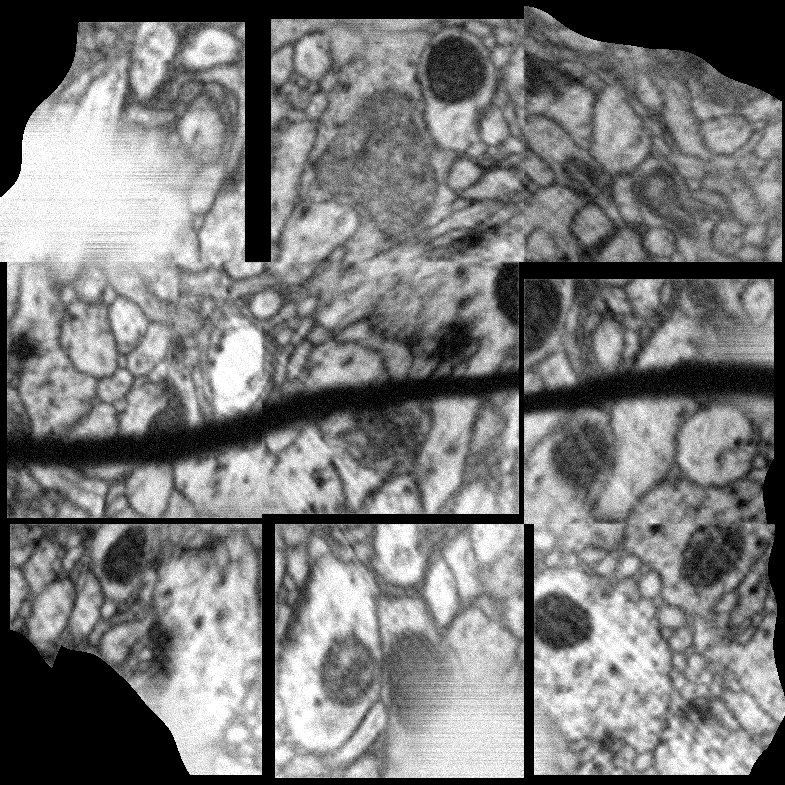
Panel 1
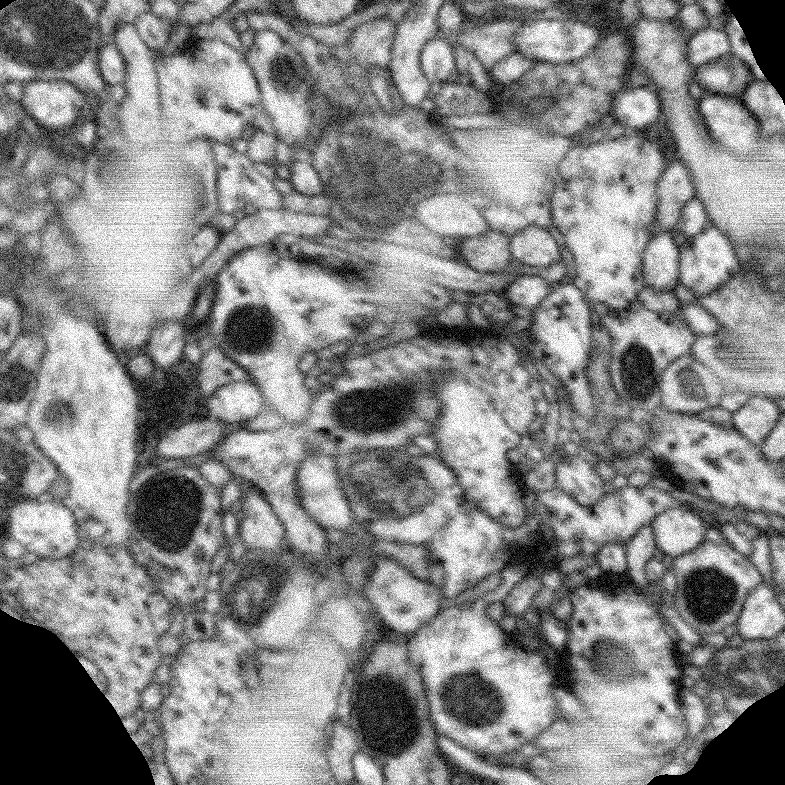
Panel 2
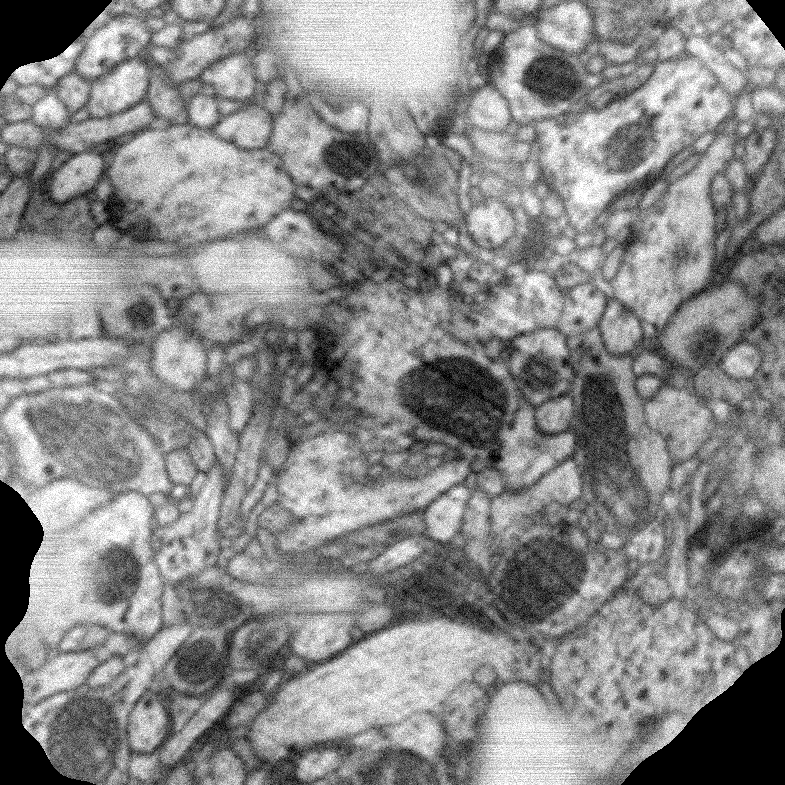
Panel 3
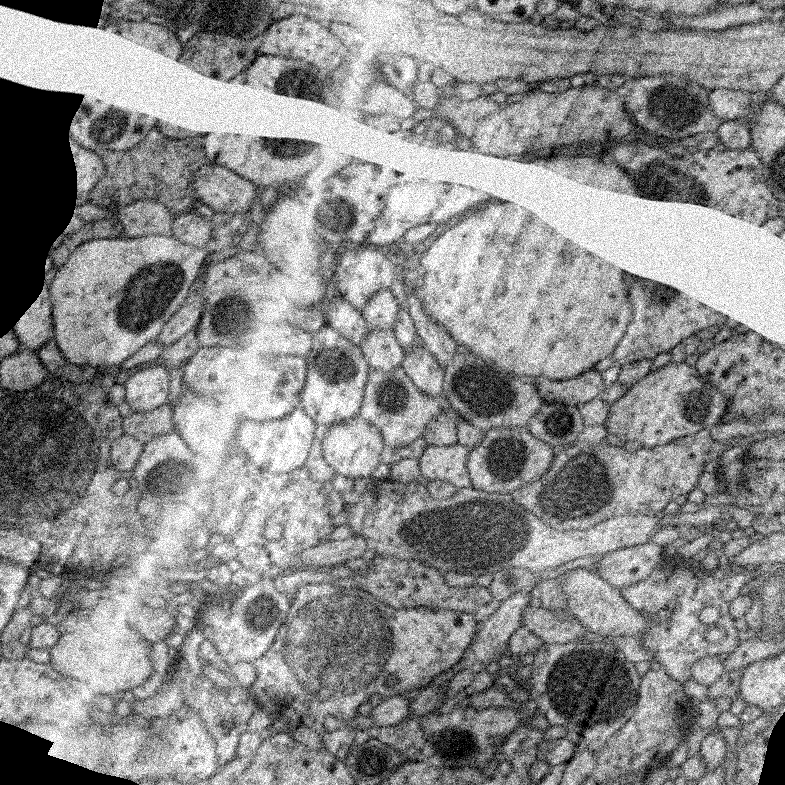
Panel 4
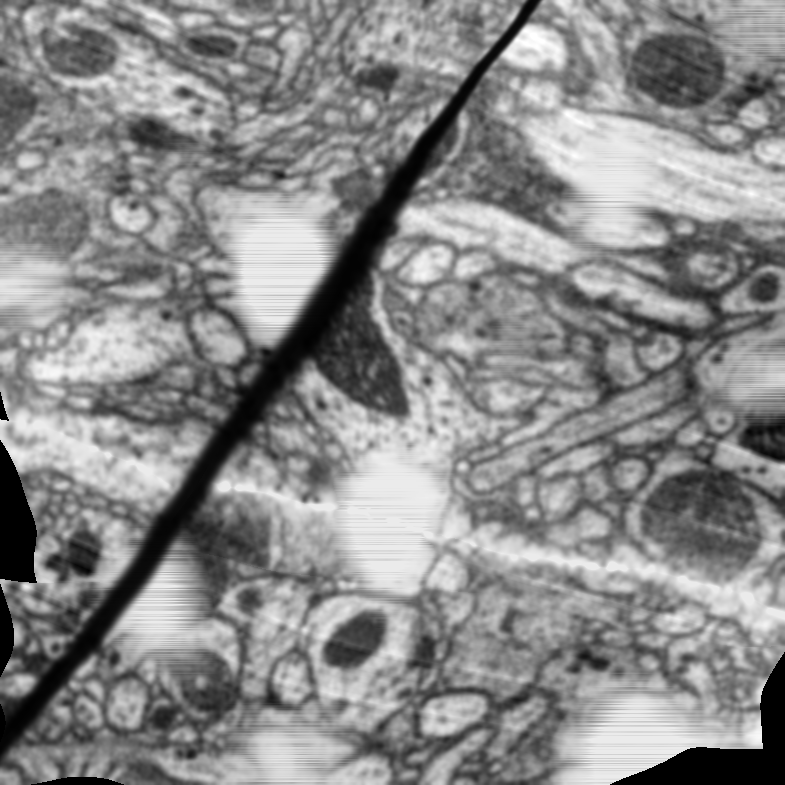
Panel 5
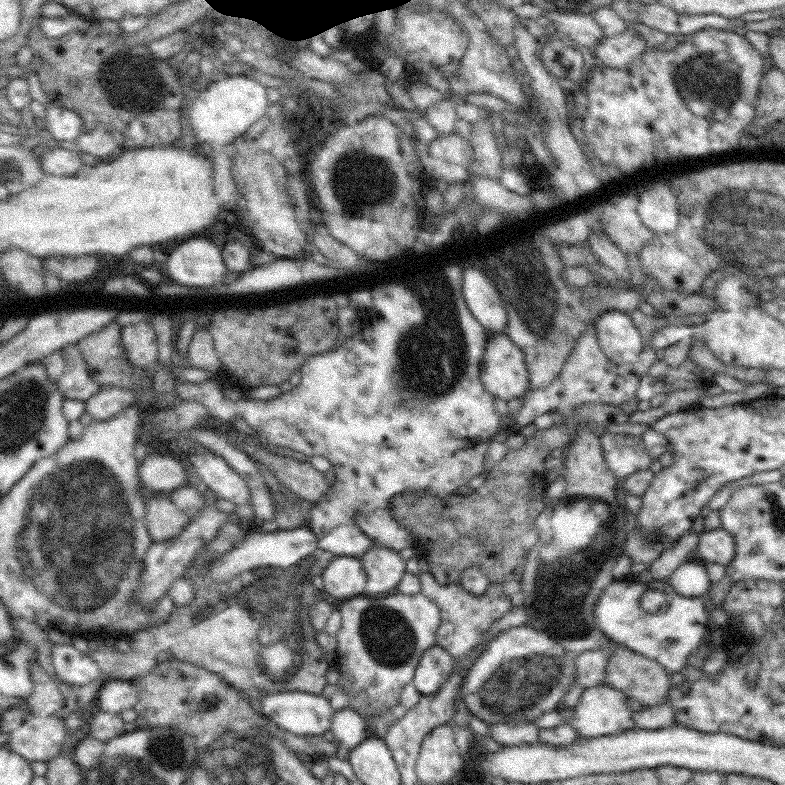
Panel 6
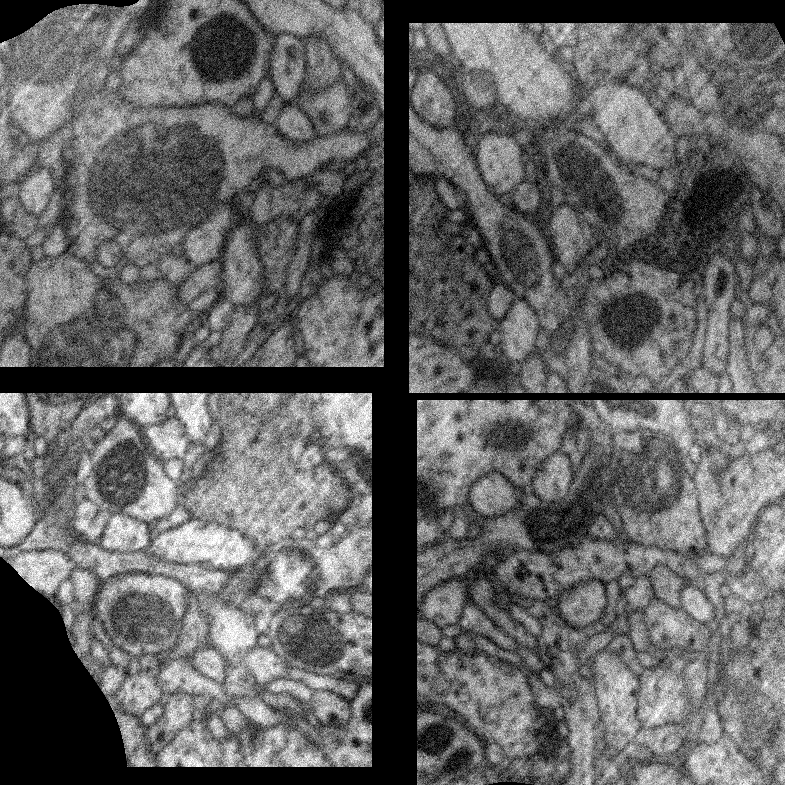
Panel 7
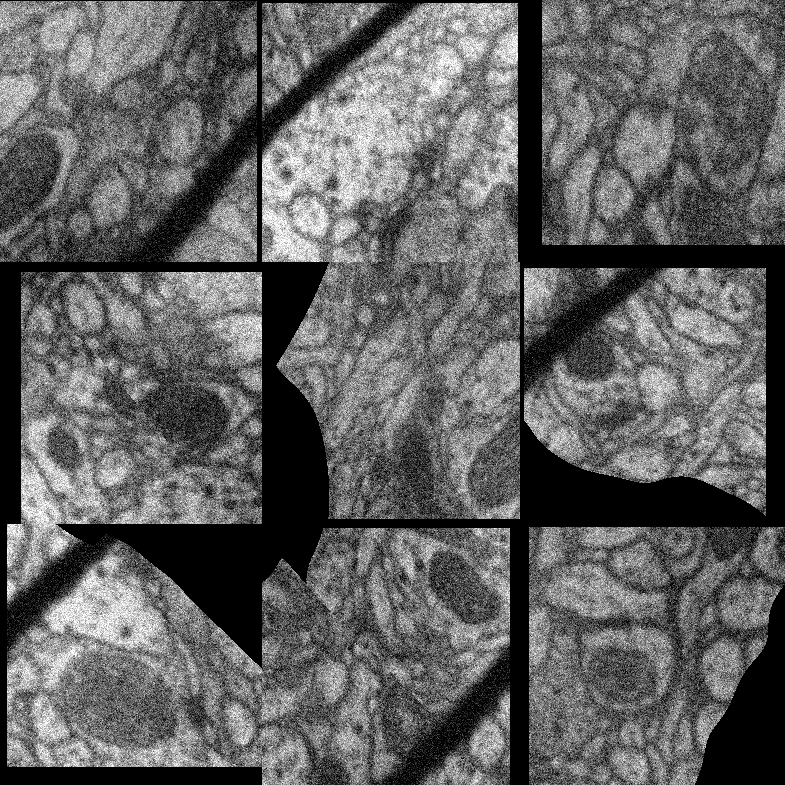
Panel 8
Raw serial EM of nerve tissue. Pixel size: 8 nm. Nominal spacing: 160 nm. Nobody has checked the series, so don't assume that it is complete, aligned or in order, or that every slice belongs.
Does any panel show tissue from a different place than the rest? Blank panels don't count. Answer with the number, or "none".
4

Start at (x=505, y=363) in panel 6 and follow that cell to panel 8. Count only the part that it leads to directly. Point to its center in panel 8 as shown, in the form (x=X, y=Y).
(x=310, y=217)

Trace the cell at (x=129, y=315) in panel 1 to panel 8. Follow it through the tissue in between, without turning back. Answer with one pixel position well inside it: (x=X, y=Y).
(x=634, y=565)

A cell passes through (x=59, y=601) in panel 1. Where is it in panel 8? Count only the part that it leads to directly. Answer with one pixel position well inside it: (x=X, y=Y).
(x=32, y=499)

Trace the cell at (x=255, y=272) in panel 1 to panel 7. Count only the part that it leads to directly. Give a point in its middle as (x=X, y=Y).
(x=145, y=403)

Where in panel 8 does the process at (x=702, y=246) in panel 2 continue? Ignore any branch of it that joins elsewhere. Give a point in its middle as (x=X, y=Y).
(x=744, y=610)

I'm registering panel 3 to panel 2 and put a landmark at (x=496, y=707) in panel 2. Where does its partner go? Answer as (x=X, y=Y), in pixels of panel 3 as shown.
(x=681, y=233)

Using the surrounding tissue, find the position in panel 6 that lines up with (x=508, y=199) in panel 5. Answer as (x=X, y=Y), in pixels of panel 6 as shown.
(x=272, y=253)

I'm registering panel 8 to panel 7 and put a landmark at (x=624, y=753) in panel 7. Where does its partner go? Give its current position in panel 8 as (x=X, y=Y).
(x=656, y=435)

